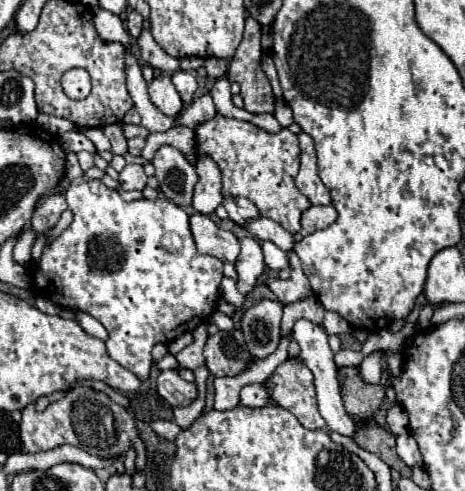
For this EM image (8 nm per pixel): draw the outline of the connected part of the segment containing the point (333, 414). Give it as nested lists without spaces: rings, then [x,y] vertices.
[[[299,319],[293,327],[293,339],[299,343],[301,347],[301,361],[311,369],[313,373],[313,385],[315,385],[315,391],[317,391],[317,401],[319,401],[319,411],[323,415],[323,419],[327,421],[329,429],[331,431],[337,431],[341,435],[347,435],[347,437],[353,437],[355,435],[355,425],[351,421],[351,417],[347,415],[345,407],[343,407],[343,401],[341,401],[341,391],[339,391],[339,381],[337,381],[337,367],[335,367],[335,361],[333,361],[333,351],[327,343],[327,333],[323,327],[311,323],[311,321],[305,321],[305,319]]]

